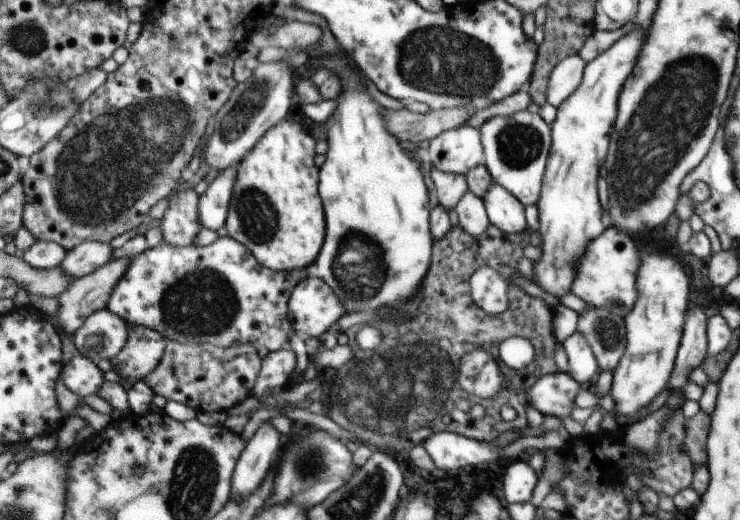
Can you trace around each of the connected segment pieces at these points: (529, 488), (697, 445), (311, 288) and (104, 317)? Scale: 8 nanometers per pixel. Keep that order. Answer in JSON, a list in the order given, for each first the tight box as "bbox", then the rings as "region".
[{"bbox":[501,460,537,504],"region":[[[513,460],[504,472],[501,496],[506,498],[508,504],[530,501],[537,485],[537,474],[526,464],[526,460]]]},{"bbox":[686,411,711,466],"region":[[[699,411],[686,422],[686,452],[694,466],[707,466],[707,438],[711,416]]]},{"bbox":[289,278,346,338],"region":[[[308,278],[289,298],[293,331],[303,338],[319,338],[346,314],[344,304],[321,278]]]},{"bbox":[75,308,129,360],"region":[[[109,308],[93,314],[75,335],[78,351],[95,359],[114,360],[128,340],[129,323]]]}]

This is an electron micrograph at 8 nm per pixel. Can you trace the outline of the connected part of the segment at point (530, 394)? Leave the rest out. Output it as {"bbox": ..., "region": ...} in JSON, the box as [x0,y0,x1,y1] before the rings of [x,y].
{"bbox":[526,372,583,438],"region":[[[566,372],[542,375],[534,386],[528,388],[526,400],[543,416],[559,418],[562,422],[562,431],[571,438],[582,432],[583,425],[574,421],[571,412],[574,409],[575,398],[581,390],[581,384],[576,382]]]}

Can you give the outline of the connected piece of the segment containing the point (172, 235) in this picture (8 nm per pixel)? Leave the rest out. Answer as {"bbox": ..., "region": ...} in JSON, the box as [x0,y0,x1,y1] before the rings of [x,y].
{"bbox":[162,189,202,246],"region":[[[194,189],[178,190],[162,221],[166,240],[174,246],[192,246],[202,229],[199,212],[200,196]]]}

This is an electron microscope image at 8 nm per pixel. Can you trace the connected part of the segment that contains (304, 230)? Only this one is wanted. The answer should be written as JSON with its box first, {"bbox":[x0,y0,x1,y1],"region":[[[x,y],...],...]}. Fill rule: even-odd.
{"bbox":[224,118,325,270],"region":[[[286,118],[265,133],[240,161],[224,226],[230,237],[249,247],[254,258],[270,270],[304,270],[317,260],[325,244],[314,144],[302,124]]]}

